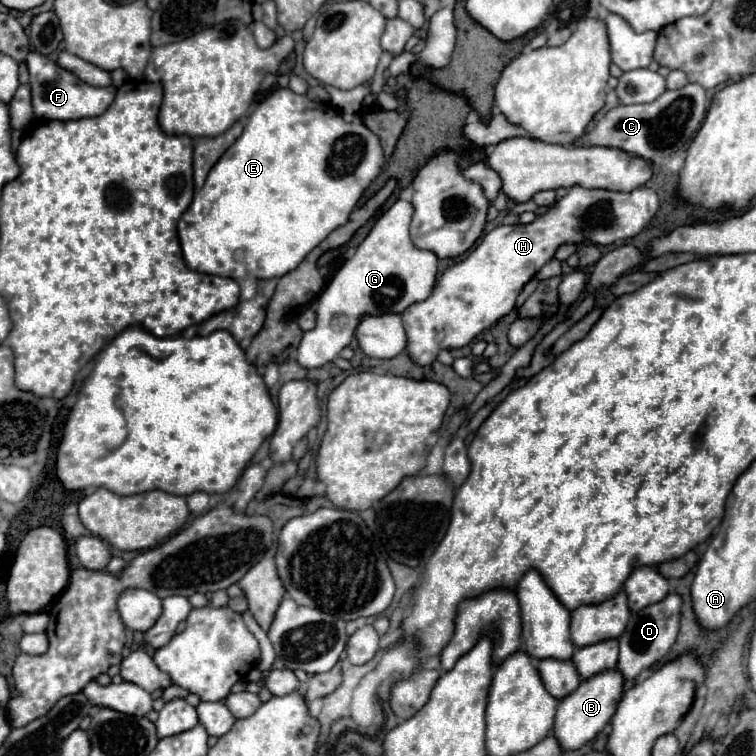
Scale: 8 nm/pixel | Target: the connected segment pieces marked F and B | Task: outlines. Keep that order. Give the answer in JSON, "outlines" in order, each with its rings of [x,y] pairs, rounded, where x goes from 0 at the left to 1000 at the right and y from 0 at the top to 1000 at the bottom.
{"outlines":[[[[40,70],[37,73],[37,94],[40,94],[40,118],[42,118],[42,142],[45,152],[50,157],[77,157],[77,160],[93,160],[93,157],[108,157],[108,155],[127,155],[146,142],[151,134],[148,118],[140,115],[124,115],[111,107],[106,107],[98,97],[90,91],[82,91],[74,81],[53,73]]],[[[804,885],[799,890],[788,890],[788,896],[772,898],[762,914],[738,927],[738,940],[733,951],[733,972],[741,980],[743,991],[765,991],[780,978],[786,978],[799,959],[810,951],[820,922],[825,914],[825,896],[817,885]]]]}

